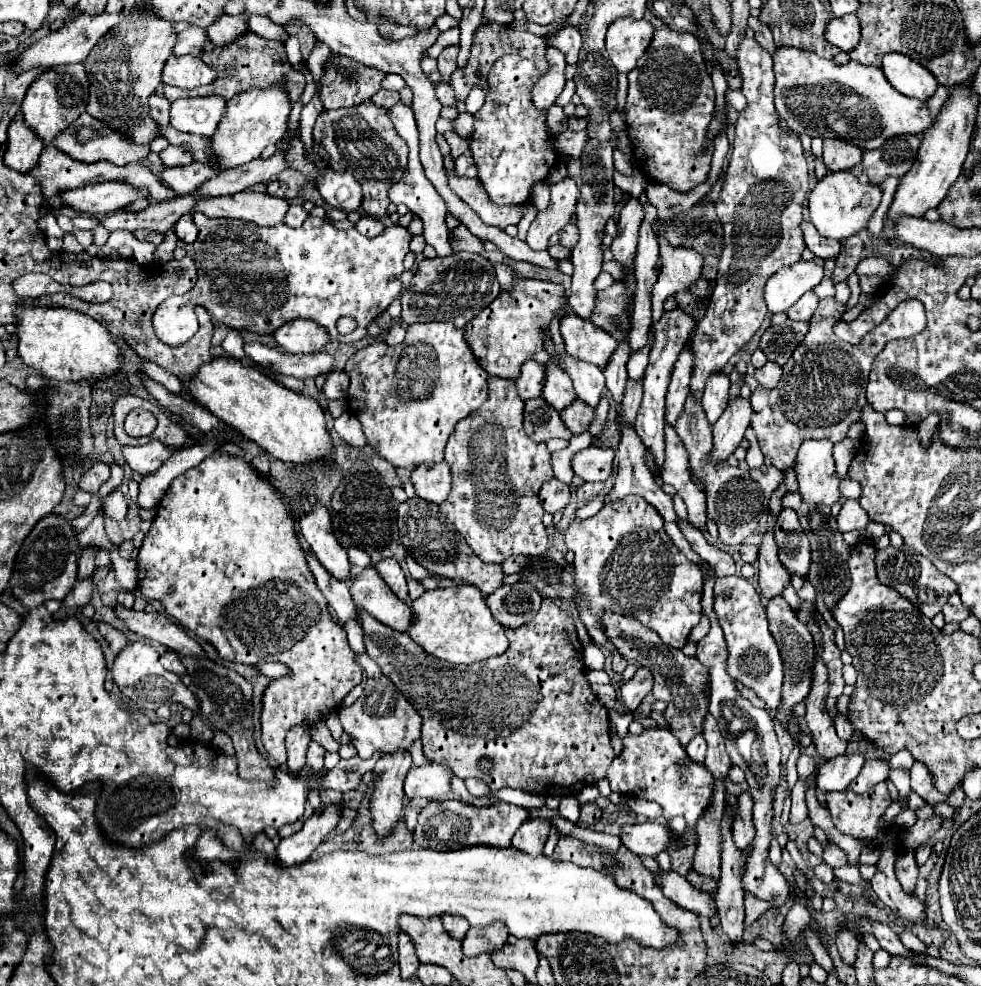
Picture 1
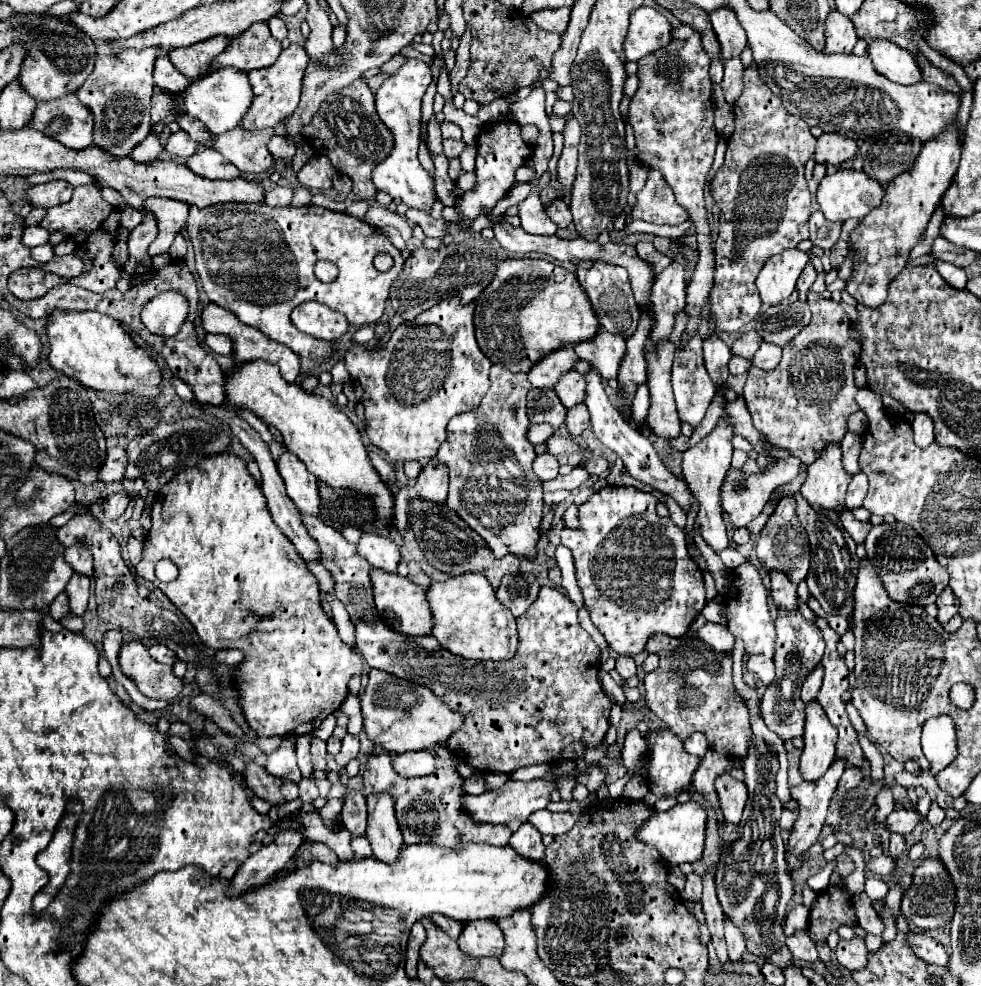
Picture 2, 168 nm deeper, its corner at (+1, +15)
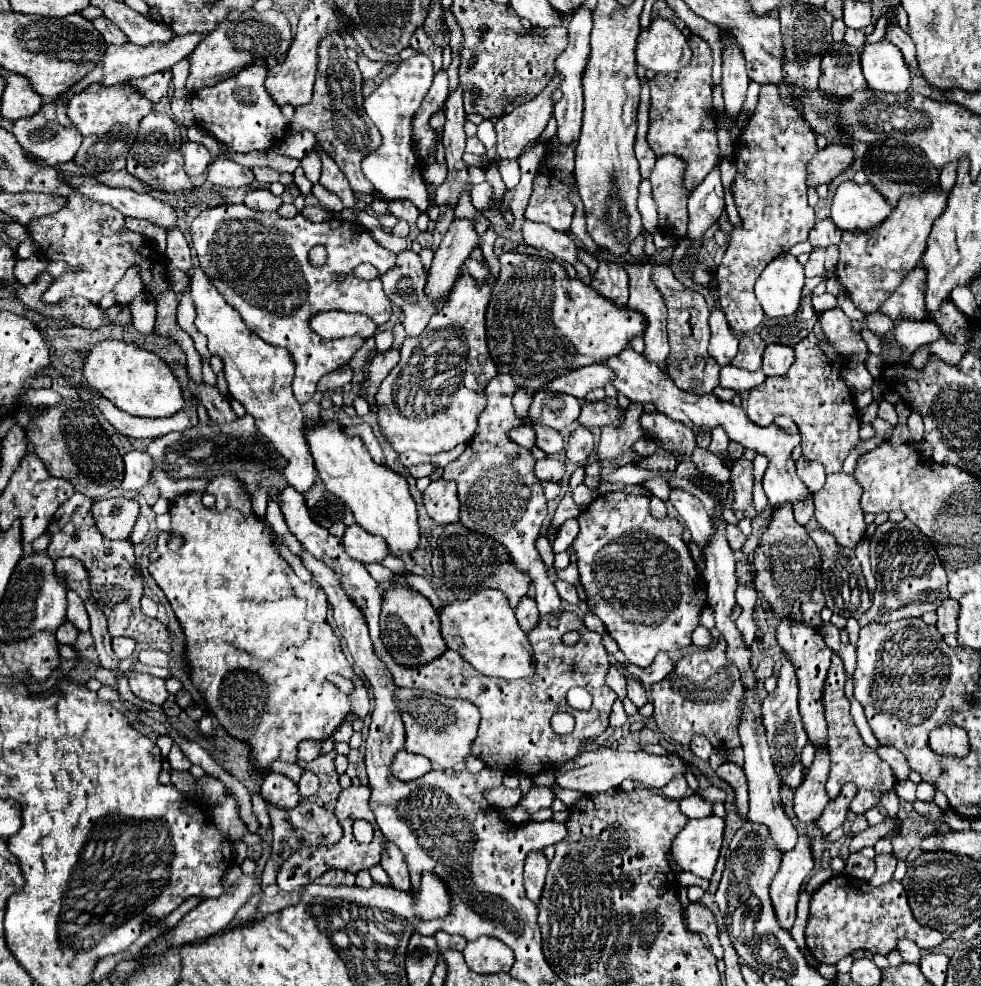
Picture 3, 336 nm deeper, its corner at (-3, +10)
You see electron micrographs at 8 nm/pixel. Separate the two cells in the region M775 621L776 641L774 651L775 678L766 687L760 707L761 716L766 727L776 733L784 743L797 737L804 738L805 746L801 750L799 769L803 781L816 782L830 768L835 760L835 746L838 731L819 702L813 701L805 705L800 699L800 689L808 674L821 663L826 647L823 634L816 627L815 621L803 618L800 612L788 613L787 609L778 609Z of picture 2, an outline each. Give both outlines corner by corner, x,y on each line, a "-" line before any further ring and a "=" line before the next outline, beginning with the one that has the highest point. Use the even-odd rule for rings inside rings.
778,609
775,621
776,641
774,651
775,678
766,687
760,707
766,727
776,733
784,743
801,737
805,725
805,704
800,699
800,689
808,674
821,663
826,647
823,634
815,621
803,618
800,612
788,613
787,609
=
819,702
805,705
804,733
805,746
801,750
799,769
803,781
816,782
830,768
835,760
835,746
838,731

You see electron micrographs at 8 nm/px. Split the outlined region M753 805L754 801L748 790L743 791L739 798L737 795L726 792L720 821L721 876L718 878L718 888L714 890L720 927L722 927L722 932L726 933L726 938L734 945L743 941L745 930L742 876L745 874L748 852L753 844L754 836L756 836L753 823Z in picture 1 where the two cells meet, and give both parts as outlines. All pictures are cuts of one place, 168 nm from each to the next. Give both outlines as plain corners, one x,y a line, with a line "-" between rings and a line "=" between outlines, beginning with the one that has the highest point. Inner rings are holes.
743,791
738,798
738,815
734,816
732,825
733,841
740,851
749,852
756,830
753,823
754,801
749,791
=
726,792
720,821
721,876
718,878
718,888
714,890
717,901
720,927
722,927
722,932
726,933
726,938
728,938
730,942
734,943
734,945
738,944
738,942
742,942
744,937
744,890
742,886
742,876
745,874
745,864
748,856
748,852
740,851
733,841
732,825
734,816
737,815
738,797
737,795
731,795
731,793

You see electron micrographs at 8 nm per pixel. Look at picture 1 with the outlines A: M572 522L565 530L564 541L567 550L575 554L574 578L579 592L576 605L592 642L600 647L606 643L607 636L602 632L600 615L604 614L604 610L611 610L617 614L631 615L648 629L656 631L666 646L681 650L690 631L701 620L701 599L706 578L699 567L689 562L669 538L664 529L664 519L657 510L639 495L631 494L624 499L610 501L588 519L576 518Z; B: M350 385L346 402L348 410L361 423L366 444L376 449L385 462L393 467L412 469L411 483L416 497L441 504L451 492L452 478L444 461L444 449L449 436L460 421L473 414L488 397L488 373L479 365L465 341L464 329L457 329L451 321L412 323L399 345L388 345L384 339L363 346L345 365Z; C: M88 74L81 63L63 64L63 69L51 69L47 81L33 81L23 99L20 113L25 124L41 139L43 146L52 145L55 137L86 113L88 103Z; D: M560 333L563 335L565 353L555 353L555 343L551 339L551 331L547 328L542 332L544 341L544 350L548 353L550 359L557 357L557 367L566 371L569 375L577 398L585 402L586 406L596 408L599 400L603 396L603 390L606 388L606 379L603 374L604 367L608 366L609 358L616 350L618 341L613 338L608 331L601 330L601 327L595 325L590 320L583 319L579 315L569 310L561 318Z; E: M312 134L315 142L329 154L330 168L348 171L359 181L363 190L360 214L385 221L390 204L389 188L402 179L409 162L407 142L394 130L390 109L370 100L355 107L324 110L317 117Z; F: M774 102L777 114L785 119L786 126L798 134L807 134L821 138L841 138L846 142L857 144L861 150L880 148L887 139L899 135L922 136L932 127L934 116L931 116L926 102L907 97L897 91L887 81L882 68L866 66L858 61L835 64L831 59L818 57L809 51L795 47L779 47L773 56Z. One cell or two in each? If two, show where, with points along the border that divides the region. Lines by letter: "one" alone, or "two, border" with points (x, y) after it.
A: one
B: two, border (443, 460), (421, 462), (412, 470)
C: one
D: two, border (566, 352), (572, 357), (596, 365), (602, 370)
E: one
F: one

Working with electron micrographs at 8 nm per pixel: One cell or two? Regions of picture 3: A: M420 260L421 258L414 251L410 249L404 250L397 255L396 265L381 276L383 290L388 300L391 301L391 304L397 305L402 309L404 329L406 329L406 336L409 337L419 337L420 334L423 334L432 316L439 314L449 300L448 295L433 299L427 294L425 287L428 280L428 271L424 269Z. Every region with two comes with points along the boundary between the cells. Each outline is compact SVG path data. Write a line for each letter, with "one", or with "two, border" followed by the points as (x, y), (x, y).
A: one

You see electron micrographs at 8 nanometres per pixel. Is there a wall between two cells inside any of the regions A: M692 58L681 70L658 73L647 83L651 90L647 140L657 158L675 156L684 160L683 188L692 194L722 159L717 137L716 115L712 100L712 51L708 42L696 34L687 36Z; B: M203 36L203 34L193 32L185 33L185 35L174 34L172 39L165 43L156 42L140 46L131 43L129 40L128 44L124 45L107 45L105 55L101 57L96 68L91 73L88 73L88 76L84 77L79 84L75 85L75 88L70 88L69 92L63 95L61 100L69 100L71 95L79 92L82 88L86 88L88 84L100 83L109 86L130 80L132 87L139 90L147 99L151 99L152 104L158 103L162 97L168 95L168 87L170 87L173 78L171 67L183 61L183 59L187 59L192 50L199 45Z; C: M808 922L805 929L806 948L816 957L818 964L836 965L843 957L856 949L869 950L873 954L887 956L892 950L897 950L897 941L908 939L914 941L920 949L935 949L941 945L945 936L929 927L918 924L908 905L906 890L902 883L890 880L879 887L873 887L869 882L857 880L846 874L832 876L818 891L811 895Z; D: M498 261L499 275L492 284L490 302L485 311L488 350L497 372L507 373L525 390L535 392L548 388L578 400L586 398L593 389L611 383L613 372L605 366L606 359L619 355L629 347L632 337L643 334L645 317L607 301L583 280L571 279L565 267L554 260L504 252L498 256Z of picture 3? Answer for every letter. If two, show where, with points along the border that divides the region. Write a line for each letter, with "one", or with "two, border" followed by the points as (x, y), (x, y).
A: one
B: two, border (170, 70), (158, 70), (130, 80)
C: one
D: two, border (604, 364), (585, 364), (559, 374), (549, 381), (545, 387)

